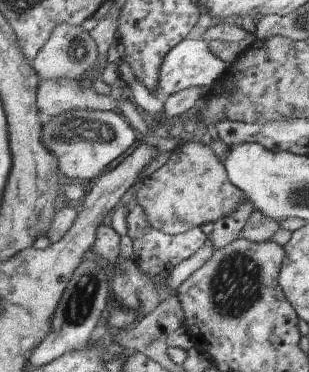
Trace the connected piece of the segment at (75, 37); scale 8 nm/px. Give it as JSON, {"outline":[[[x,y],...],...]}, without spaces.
{"outline":[[[61,23],[55,33],[51,33],[51,39],[39,51],[39,57],[32,65],[38,75],[45,80],[52,79],[73,79],[83,81],[87,79],[87,71],[98,59],[99,50],[97,43],[93,41],[90,31],[83,27],[75,27],[71,23]]]}

